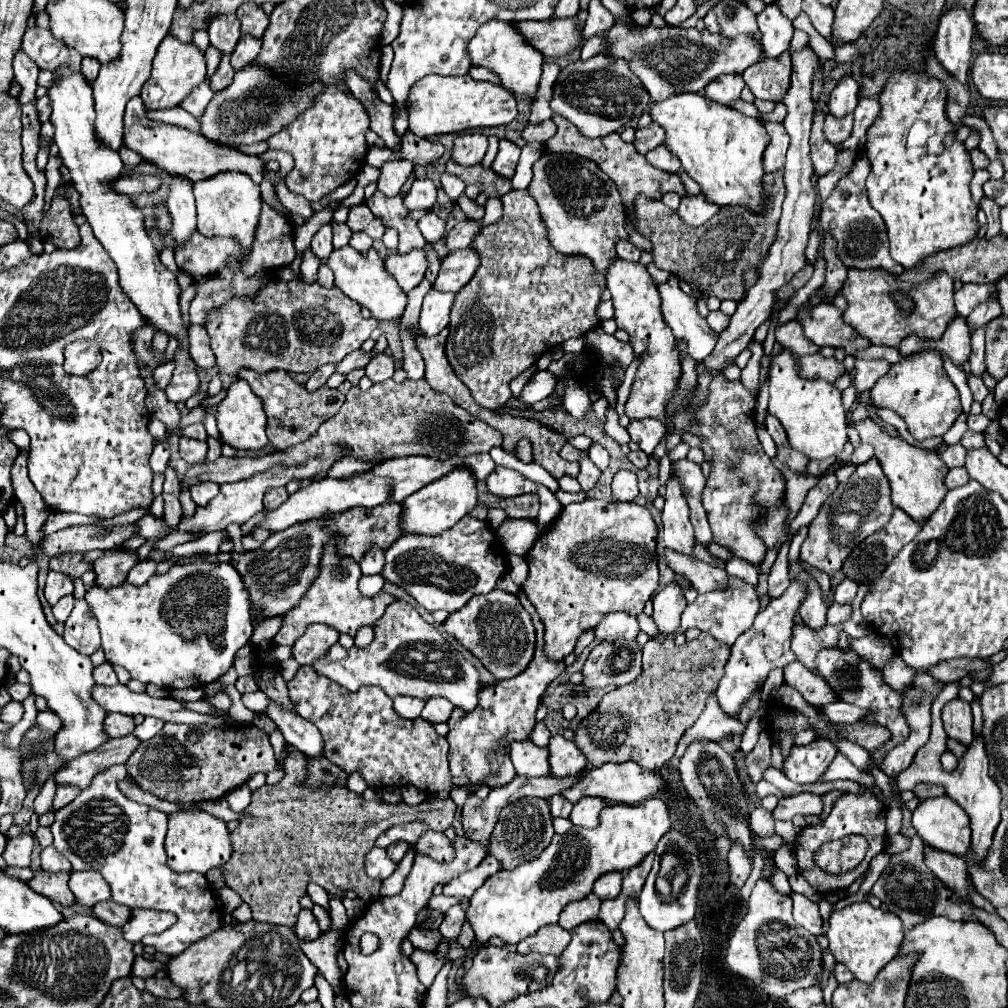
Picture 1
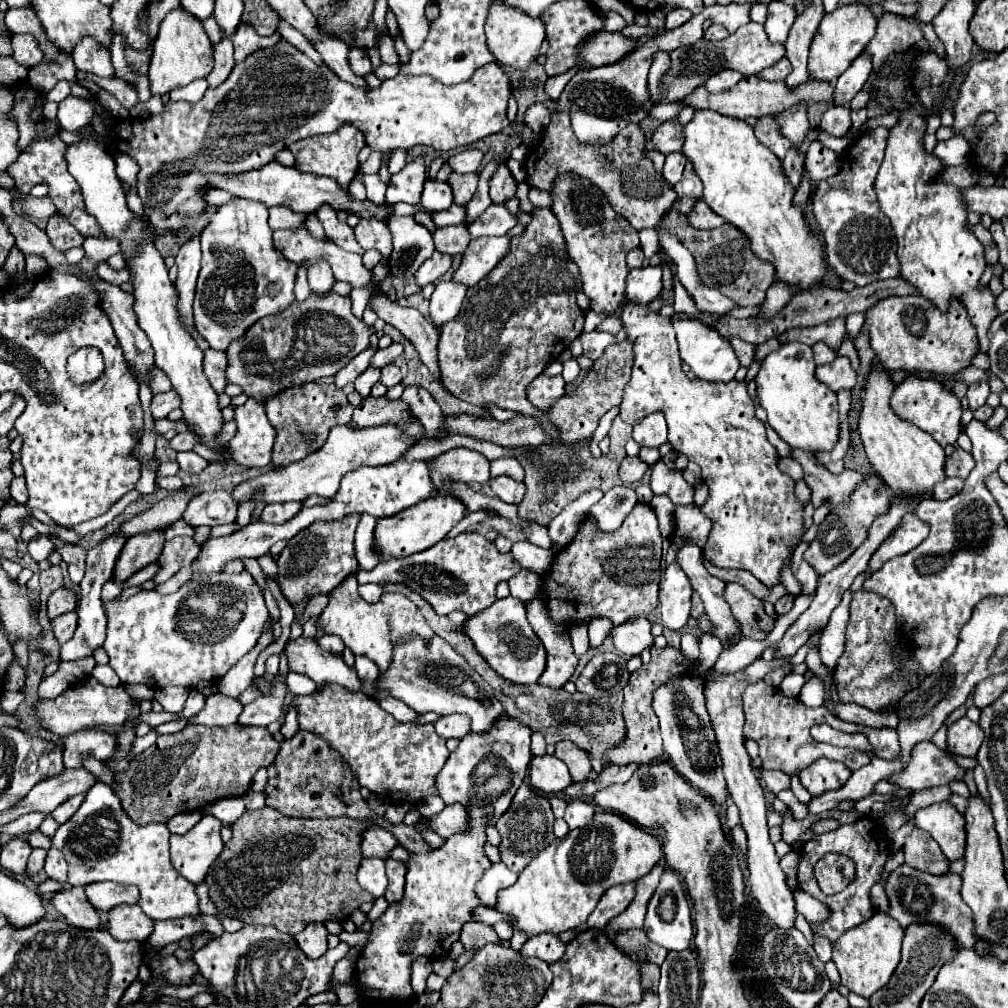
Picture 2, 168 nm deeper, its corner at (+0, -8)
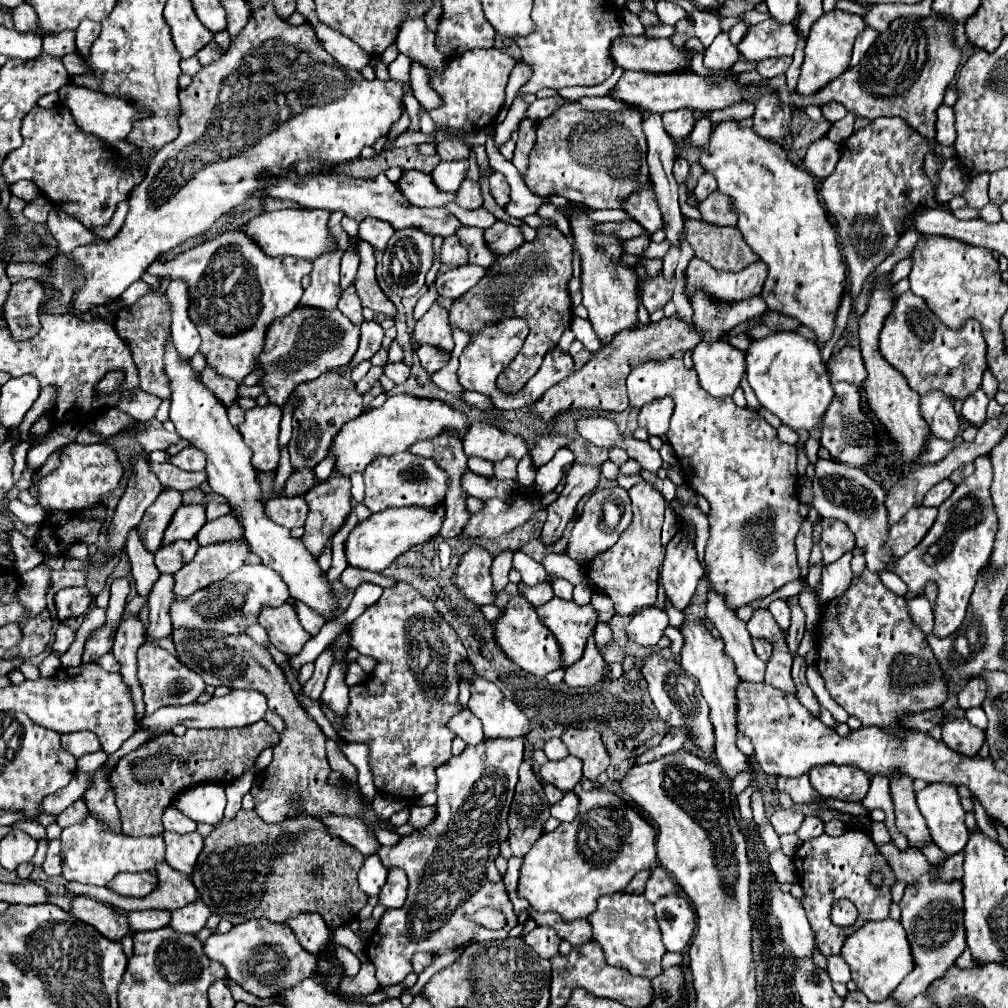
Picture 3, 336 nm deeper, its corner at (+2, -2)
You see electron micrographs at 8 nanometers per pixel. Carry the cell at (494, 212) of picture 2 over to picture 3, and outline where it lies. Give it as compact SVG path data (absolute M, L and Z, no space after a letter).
M494 135L487 141L485 148L490 166L502 172L510 186L510 204L506 206L506 212L514 218L526 218L528 214L536 214L536 210L544 204L544 198L528 190L516 166L500 154L500 148L497 148L494 142Z

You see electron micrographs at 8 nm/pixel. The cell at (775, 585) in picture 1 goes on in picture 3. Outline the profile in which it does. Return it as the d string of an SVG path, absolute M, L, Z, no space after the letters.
M774 600L774 602L768 606L768 610L772 612L772 616L774 616L774 620L778 622L778 626L786 632L788 626L790 626L790 608L788 608L788 604L786 604L784 600Z

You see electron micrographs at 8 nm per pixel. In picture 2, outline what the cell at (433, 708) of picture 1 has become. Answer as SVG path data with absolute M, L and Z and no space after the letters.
M462 714L440 716L434 722L434 730L444 738L462 738L462 734L470 732L470 720Z

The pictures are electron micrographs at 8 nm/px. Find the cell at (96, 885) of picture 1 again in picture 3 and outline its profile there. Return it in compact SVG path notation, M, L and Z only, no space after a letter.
M120 872L118 876L114 876L112 884L108 884L110 890L132 898L144 898L150 892L154 892L156 886L158 886L158 876L150 872L140 872L140 874Z

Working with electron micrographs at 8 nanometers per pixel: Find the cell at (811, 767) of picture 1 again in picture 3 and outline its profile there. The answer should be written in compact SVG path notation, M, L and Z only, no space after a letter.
M820 766L808 772L812 786L824 798L836 798L846 802L862 802L870 788L870 774L854 766Z

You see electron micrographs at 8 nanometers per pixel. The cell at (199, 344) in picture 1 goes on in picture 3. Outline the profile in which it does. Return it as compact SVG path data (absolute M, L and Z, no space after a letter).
M204 368L202 372L202 380L204 386L224 404L224 406L232 406L238 398L238 384L232 380L220 380L214 372L208 372L208 368Z

